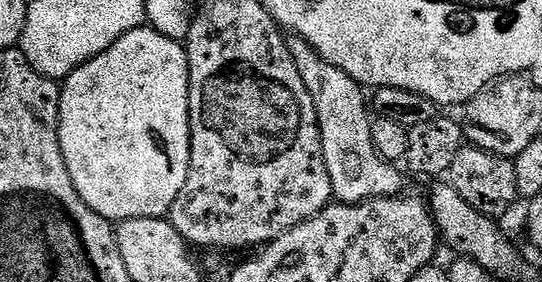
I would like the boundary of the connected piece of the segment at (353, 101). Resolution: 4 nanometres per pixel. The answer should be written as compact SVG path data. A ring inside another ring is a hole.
M322 59L316 62L310 76L317 94L319 124L323 131L323 156L333 162L331 181L335 185L338 200L344 205L361 205L380 197L400 196L404 192L400 166L386 161L377 151L373 117L369 112L368 98L367 101L363 98L364 90L336 65Z

